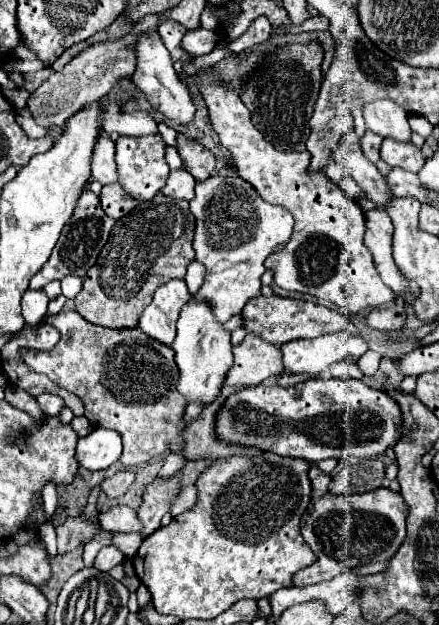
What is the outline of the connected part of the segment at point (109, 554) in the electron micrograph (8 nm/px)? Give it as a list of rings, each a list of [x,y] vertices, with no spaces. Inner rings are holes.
[[[111,545],[111,547],[103,547],[97,553],[97,557],[93,561],[93,567],[97,567],[97,571],[105,571],[107,573],[109,569],[113,569],[121,561],[123,561],[123,553],[115,545]]]

